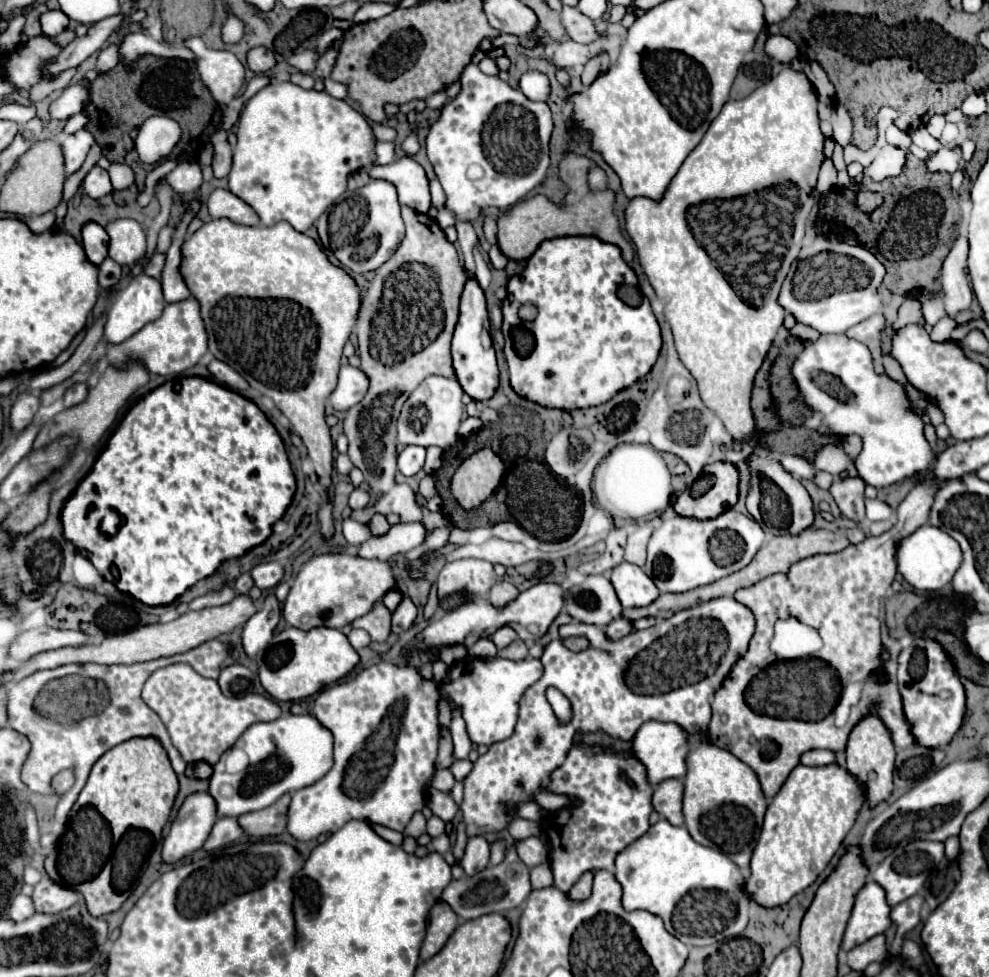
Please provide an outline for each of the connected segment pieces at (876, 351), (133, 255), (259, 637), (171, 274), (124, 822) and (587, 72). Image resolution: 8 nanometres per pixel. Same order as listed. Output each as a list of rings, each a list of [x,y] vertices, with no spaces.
[[[878,313],[878,315],[874,315],[874,317],[870,317],[870,319],[866,319],[866,321],[858,323],[858,325],[854,325],[852,329],[848,329],[846,335],[848,335],[850,339],[856,339],[856,341],[864,343],[864,345],[870,349],[872,359],[874,359],[876,363],[880,363],[880,361],[882,361],[880,333],[882,333],[884,327],[886,327],[886,317],[884,317],[882,313]]]
[[[116,219],[106,227],[110,235],[108,255],[120,263],[134,267],[146,255],[146,235],[134,219]]]
[[[266,597],[262,609],[248,619],[242,633],[242,647],[248,657],[258,657],[268,647],[274,629],[280,621],[280,603],[276,597]]]
[[[182,221],[172,235],[172,245],[166,253],[166,265],[164,265],[164,271],[162,271],[162,291],[164,291],[166,303],[184,301],[184,299],[190,297],[190,289],[184,283],[184,277],[180,275],[184,239],[186,239],[186,223]]]
[[[136,737],[116,745],[96,761],[90,771],[88,783],[82,789],[72,811],[78,813],[78,807],[94,807],[110,823],[116,843],[128,829],[148,831],[159,842],[164,825],[169,820],[176,793],[178,779],[160,741],[152,737]]]
[[[606,53],[590,59],[590,61],[586,63],[584,73],[582,73],[582,83],[588,87],[588,85],[590,85],[596,77],[600,77],[606,69],[608,69],[608,55],[606,55]]]

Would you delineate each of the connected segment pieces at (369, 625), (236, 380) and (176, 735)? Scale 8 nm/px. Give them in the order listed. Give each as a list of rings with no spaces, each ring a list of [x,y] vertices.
[[[376,603],[368,615],[356,619],[352,625],[366,629],[372,641],[386,641],[390,635],[390,615],[392,613],[386,609],[384,603]]]
[[[212,359],[208,363],[208,371],[214,375],[214,379],[234,391],[244,391],[248,389],[248,383],[244,381],[242,375],[238,375],[232,367],[228,367],[224,361],[218,361],[218,359]]]
[[[176,663],[164,669],[158,669],[150,675],[144,685],[144,703],[158,713],[162,723],[168,729],[172,745],[178,749],[180,757],[188,767],[202,761],[216,765],[220,755],[236,743],[236,739],[254,723],[274,721],[282,715],[282,709],[266,695],[246,695],[240,699],[224,697],[214,679],[198,675],[190,665]]]

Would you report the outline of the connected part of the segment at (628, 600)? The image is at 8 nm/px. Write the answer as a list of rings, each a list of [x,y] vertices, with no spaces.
[[[620,563],[612,571],[612,585],[622,607],[646,607],[658,599],[658,589],[654,581],[632,563]]]

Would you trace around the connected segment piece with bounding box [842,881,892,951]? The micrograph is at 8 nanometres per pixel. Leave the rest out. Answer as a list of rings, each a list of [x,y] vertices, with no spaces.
[[[868,881],[856,893],[856,903],[842,939],[842,949],[850,951],[874,935],[886,933],[886,929],[892,925],[890,911],[892,909],[886,903],[884,889],[876,881]]]

